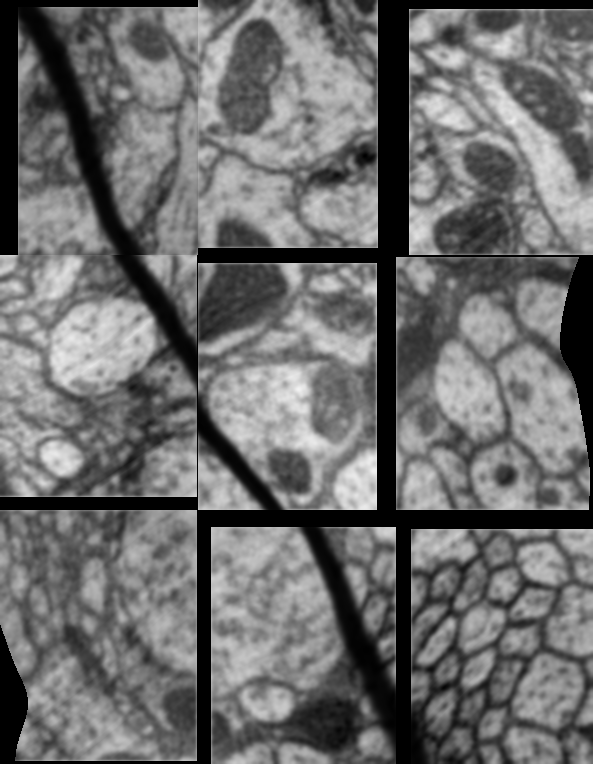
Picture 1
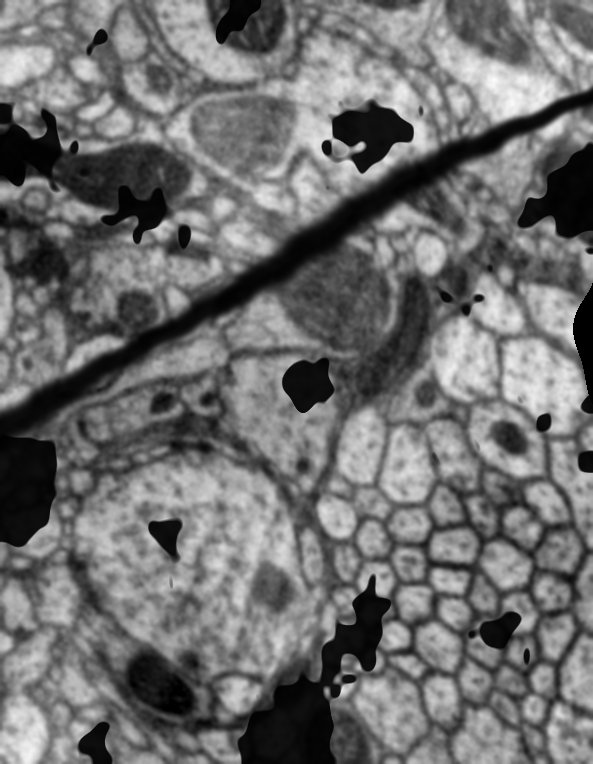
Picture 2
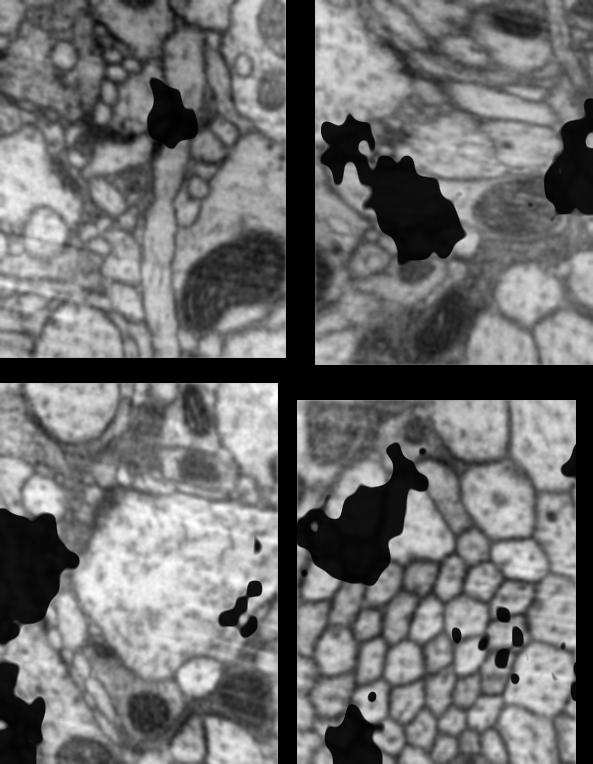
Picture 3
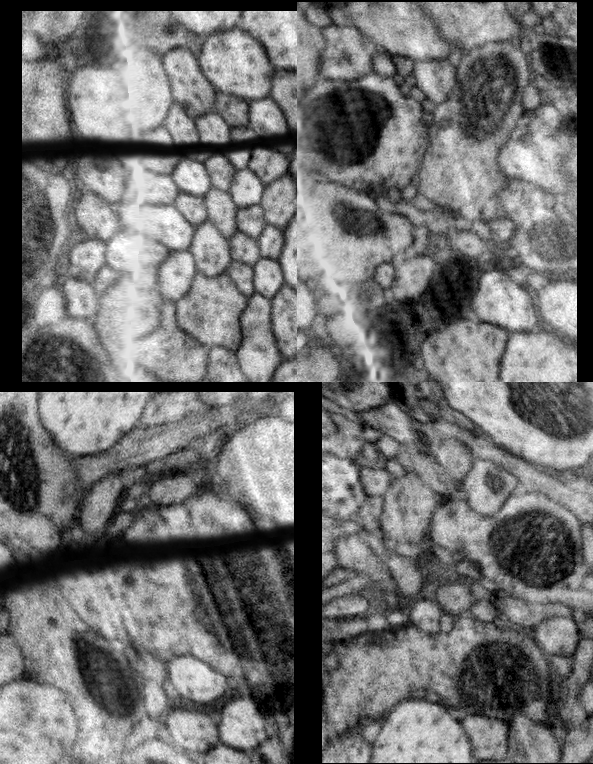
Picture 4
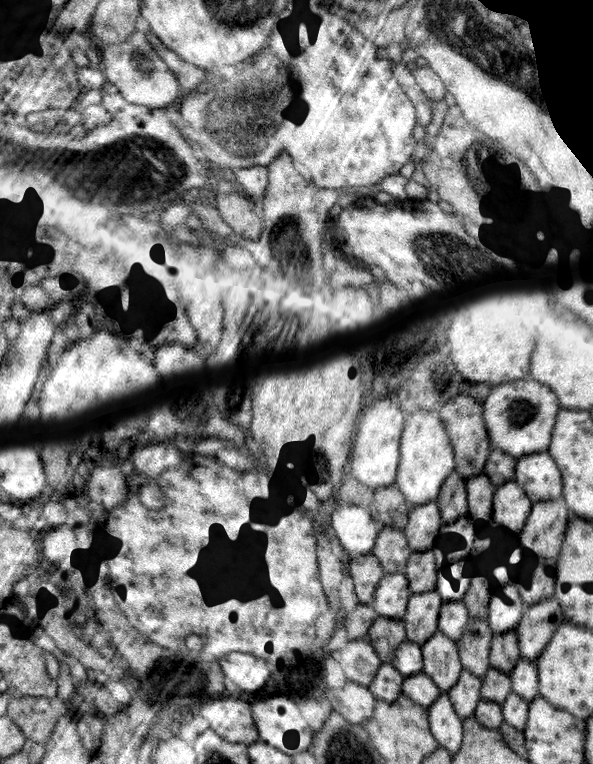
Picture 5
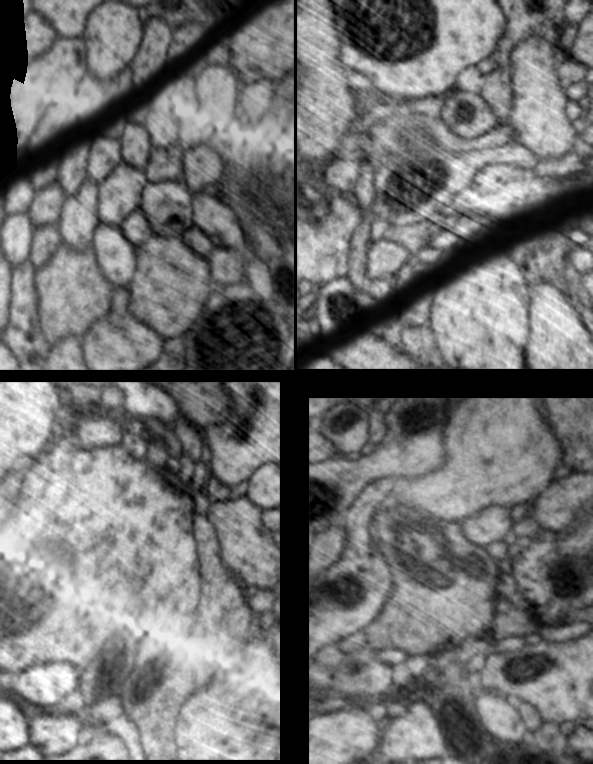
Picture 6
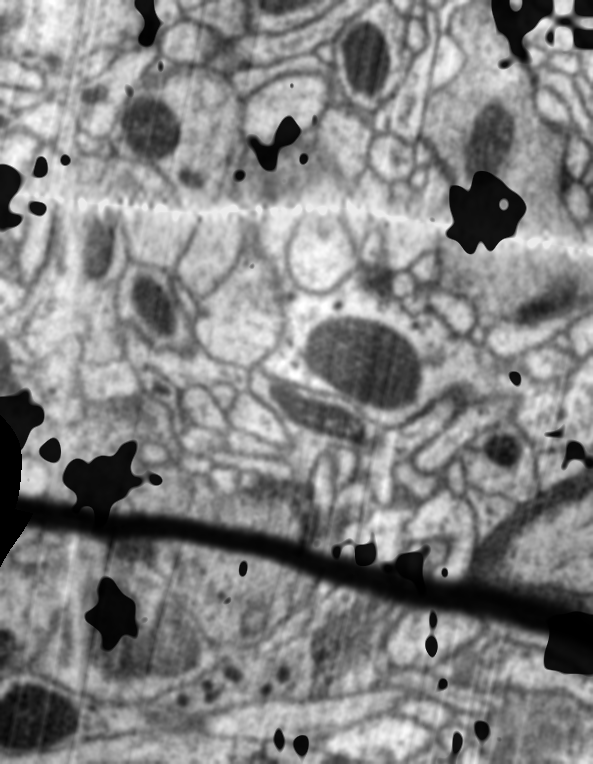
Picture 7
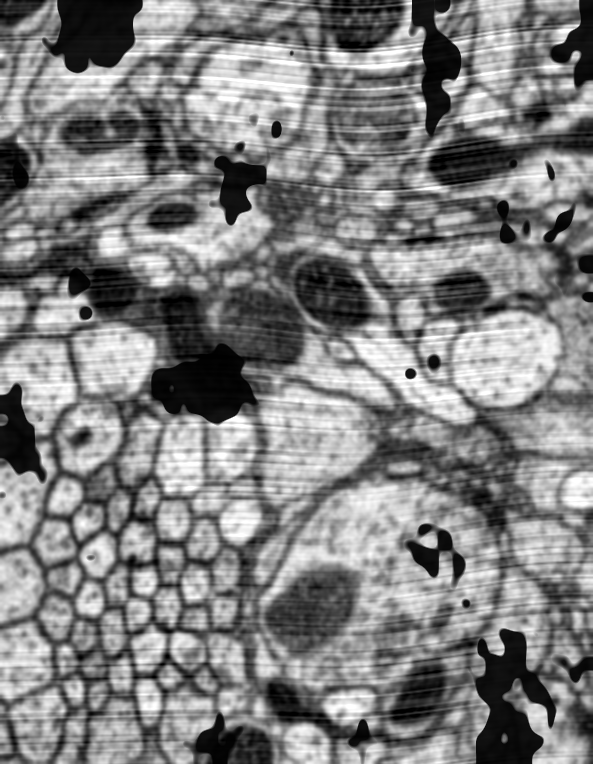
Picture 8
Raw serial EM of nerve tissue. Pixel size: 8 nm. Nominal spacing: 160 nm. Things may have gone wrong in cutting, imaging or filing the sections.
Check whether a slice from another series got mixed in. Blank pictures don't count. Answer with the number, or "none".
7

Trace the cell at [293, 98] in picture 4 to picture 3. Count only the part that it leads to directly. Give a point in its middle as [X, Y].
[570, 538]

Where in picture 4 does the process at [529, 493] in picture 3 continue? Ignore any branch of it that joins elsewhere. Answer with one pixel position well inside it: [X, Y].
[231, 61]

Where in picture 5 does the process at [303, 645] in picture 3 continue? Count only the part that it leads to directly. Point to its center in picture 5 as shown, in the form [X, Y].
[367, 571]

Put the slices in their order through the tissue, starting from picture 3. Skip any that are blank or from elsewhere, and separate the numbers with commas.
3, 1, 5, 2, 8, 6, 4

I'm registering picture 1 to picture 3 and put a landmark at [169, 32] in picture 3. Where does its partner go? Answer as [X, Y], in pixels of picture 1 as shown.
[178, 74]

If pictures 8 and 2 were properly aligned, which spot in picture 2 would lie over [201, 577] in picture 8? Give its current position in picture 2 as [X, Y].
[373, 566]

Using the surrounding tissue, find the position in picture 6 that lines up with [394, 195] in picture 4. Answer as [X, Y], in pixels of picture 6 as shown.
[520, 637]

